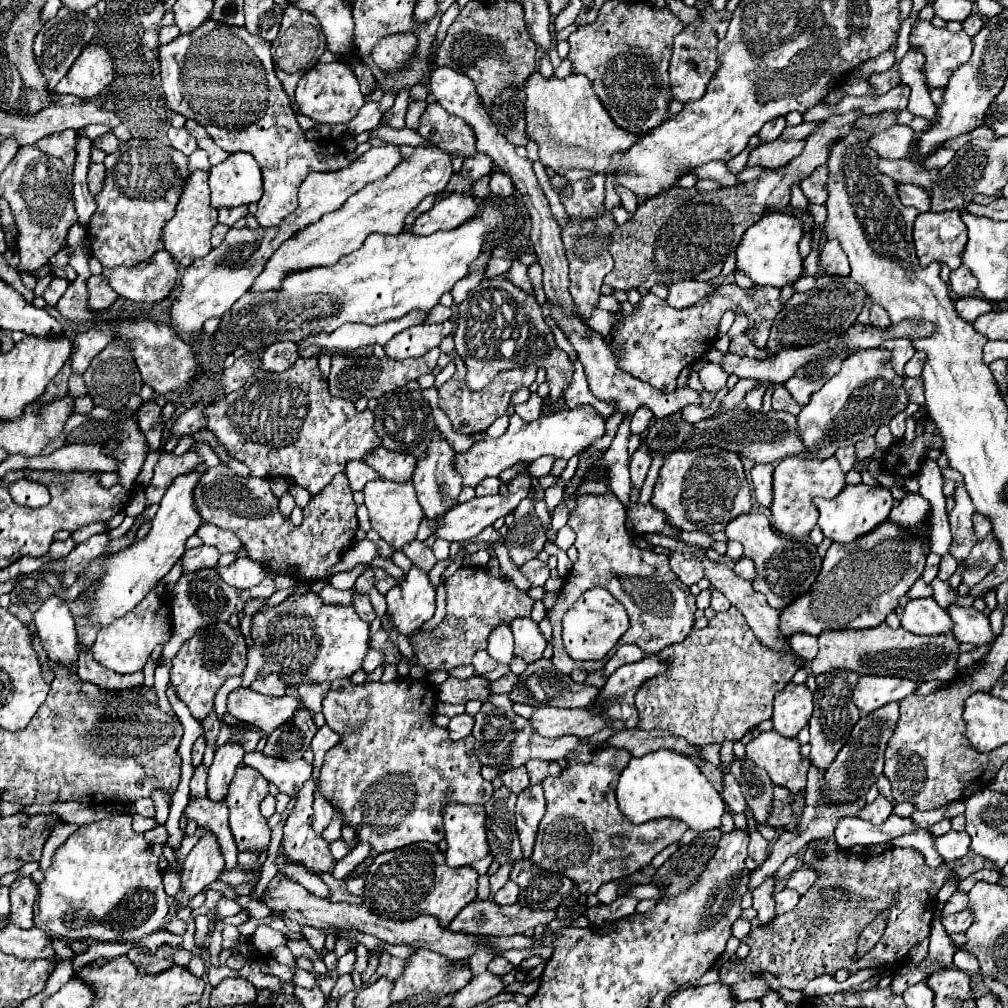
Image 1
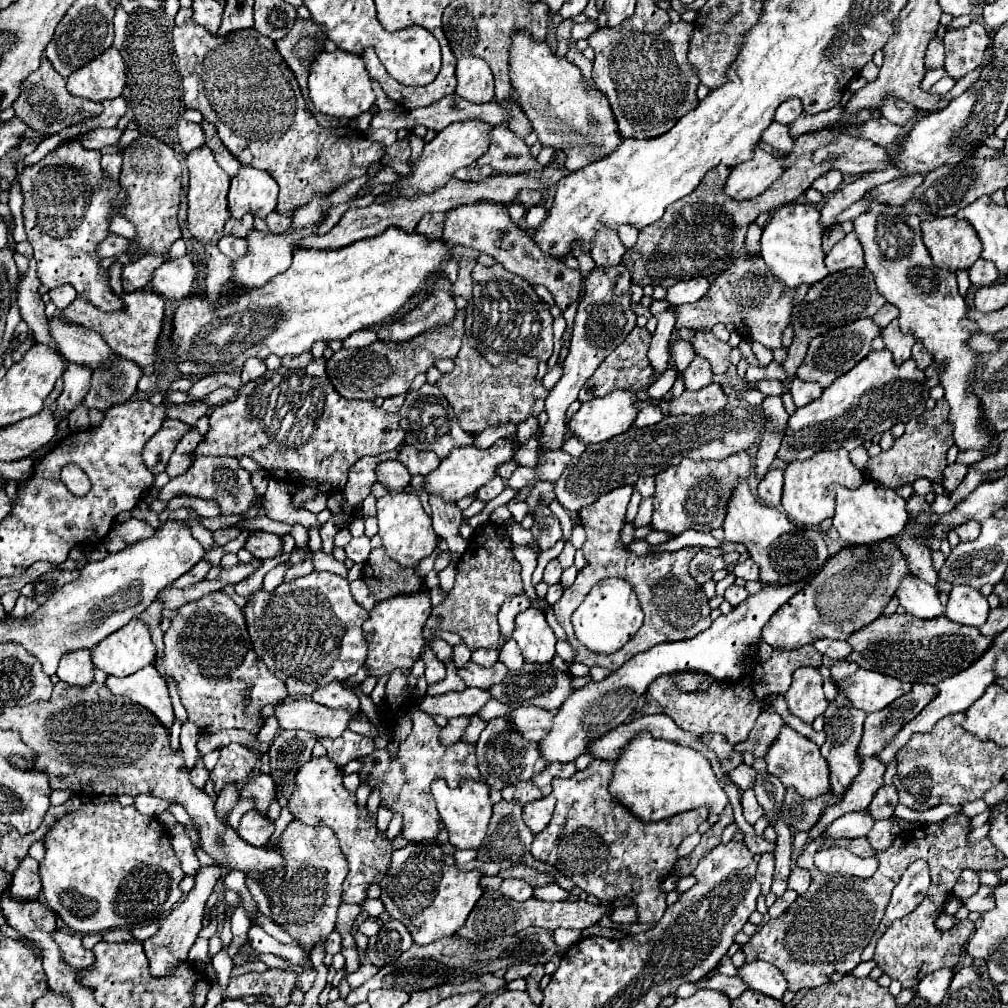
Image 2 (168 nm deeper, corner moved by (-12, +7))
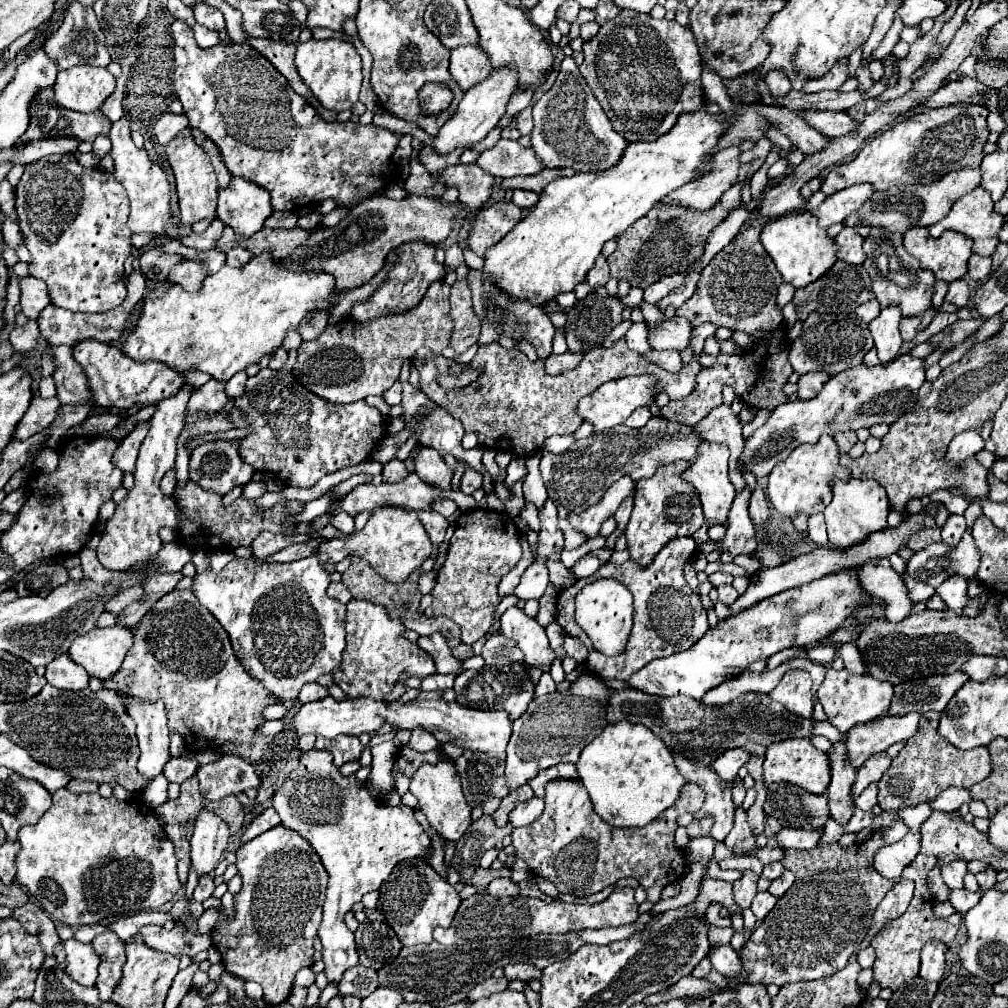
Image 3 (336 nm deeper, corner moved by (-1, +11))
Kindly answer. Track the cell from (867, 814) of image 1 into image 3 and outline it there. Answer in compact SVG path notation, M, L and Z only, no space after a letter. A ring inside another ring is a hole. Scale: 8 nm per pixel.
M870 783L854 803L856 803L862 811L872 811L872 807L876 805L876 795L878 795L876 783Z

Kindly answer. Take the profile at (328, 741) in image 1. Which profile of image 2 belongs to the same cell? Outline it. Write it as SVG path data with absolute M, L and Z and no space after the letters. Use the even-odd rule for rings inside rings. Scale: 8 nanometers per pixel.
M349 729L337 739L321 739L321 745L327 749L327 757L331 757L331 761L339 767L345 767L353 759L363 759L375 751L373 739L367 739Z

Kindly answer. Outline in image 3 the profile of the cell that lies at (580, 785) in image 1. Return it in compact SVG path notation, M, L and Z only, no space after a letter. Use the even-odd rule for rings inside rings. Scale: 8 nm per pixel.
M556 779L556 781L550 781L546 785L546 795L544 795L546 809L544 809L544 813L534 823L514 829L512 831L512 845L516 849L516 855L520 859L524 859L536 875L550 879L560 889L560 893L574 895L574 897L586 897L586 895L592 895L596 891L602 891L604 887L614 885L618 879L634 877L644 887L648 901L658 903L660 891L664 889L664 885L678 881L686 869L684 853L674 847L674 831L678 827L676 819L682 813L700 811L704 799L706 799L706 793L696 783L684 785L682 799L672 809L666 809L660 817L656 817L654 821L650 821L646 827L640 827L640 829L614 827L614 835L612 835L612 827L594 813L592 801L590 801L588 791L584 789L582 781L578 781L578 779Z

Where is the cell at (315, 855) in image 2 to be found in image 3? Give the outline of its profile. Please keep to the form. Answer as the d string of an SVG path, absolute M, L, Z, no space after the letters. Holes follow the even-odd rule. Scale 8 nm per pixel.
M276 825L252 841L244 843L236 851L236 867L242 877L242 891L234 899L236 915L226 919L220 909L220 921L212 933L214 945L222 953L222 961L228 973L240 977L242 981L256 981L264 989L264 1001L268 1005L278 1005L288 999L292 991L294 973L300 967L310 967L314 963L314 941L318 939L318 927L322 923L322 903L326 895L328 873L318 857L318 853L300 837L300 833Z

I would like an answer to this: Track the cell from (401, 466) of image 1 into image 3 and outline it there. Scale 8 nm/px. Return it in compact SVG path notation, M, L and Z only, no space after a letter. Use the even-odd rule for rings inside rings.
M418 447L416 457L414 457L414 471L422 477L422 481L428 481L436 487L450 489L450 479L452 471L446 467L444 459L436 453L432 447Z

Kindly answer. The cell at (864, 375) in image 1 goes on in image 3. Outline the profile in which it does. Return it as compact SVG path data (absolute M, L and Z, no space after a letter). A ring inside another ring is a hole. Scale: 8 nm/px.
M900 355L886 365L874 367L860 363L856 369L848 369L830 377L814 399L796 399L778 405L772 417L762 427L758 427L750 439L746 439L744 451L740 455L740 465L742 461L746 461L756 477L766 477L774 469L774 465L784 461L784 457L788 457L798 445L812 445L818 443L822 435L834 437L836 433L856 431L860 427L872 427L876 423L890 425L916 405L922 383L922 359L910 355Z

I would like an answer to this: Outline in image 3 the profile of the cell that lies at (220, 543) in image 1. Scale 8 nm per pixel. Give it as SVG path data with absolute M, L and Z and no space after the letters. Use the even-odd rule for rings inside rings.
M262 531L254 541L252 541L252 555L258 559L264 559L288 545L294 543L306 543L310 541L310 535L280 535L280 533L270 533L270 531Z

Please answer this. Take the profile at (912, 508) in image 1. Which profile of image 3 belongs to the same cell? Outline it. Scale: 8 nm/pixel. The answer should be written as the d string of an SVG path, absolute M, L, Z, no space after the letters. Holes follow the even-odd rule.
M904 571L904 581L906 581L908 589L912 591L912 599L914 599L916 603L920 603L920 601L928 601L928 599L934 595L934 587L924 585L924 583L920 583L920 581L912 579L906 571Z

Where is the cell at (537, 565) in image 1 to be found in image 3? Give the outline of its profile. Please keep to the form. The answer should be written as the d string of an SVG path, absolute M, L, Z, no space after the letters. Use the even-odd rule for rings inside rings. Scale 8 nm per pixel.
M534 561L522 575L520 585L514 589L514 595L522 599L538 599L548 585L548 569L542 561Z

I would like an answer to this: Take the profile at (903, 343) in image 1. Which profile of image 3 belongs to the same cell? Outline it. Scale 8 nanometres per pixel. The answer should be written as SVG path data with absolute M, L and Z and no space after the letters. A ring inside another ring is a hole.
M884 307L880 311L880 315L874 321L870 321L870 333L874 337L874 345L878 349L878 359L882 363L892 361L900 351L900 345L902 345L900 327L898 327L900 319L902 319L900 309Z

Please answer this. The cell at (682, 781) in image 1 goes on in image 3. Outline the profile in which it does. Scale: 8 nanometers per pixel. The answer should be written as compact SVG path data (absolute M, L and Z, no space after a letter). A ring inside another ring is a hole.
M620 721L588 743L576 763L578 775L592 799L594 811L614 827L644 827L672 807L686 785L664 741L644 725Z

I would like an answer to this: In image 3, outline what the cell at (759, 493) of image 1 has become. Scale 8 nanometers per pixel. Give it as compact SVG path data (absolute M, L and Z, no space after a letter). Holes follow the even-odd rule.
M756 485L756 489L752 491L752 497L750 497L750 517L756 527L762 527L770 519L770 505L768 505L766 493L760 485Z

